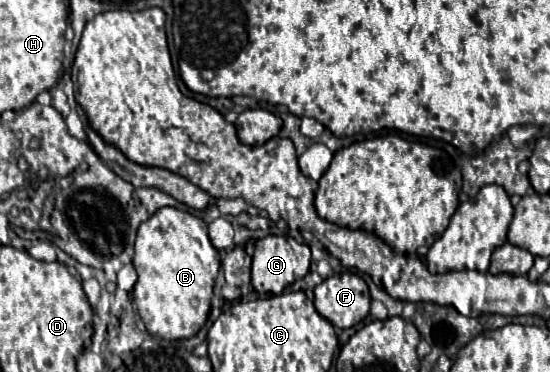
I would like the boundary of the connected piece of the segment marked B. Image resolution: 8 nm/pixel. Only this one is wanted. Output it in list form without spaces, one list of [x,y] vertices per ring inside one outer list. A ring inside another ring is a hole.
[[[163,207],[155,215],[151,215],[151,219],[147,219],[137,231],[133,265],[139,275],[139,279],[133,287],[133,303],[137,307],[137,313],[143,319],[147,331],[165,341],[189,339],[205,325],[207,315],[209,315],[211,295],[214,291],[213,285],[214,287],[219,285],[220,297],[224,303],[232,302],[225,300],[221,294],[223,285],[226,283],[225,275],[221,265],[219,268],[219,253],[207,237],[207,225],[203,219],[193,217],[187,211],[179,211],[175,207]]]

